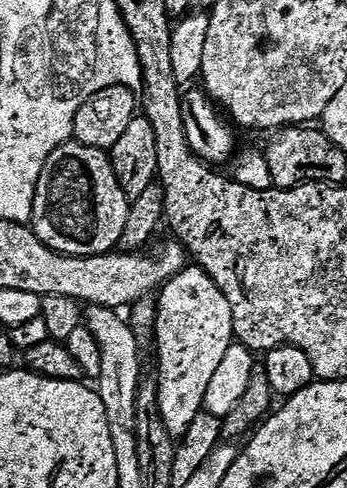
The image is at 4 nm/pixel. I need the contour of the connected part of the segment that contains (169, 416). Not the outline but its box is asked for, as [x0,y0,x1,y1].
[155,267,234,439]

